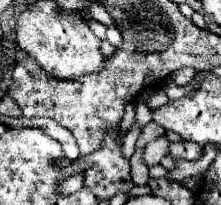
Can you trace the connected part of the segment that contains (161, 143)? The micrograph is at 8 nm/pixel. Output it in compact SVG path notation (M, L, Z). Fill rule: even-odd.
M159 135L155 141L147 143L145 147L145 153L143 153L143 161L147 165L157 165L165 155L167 155L167 149L169 149L169 137L167 135Z

